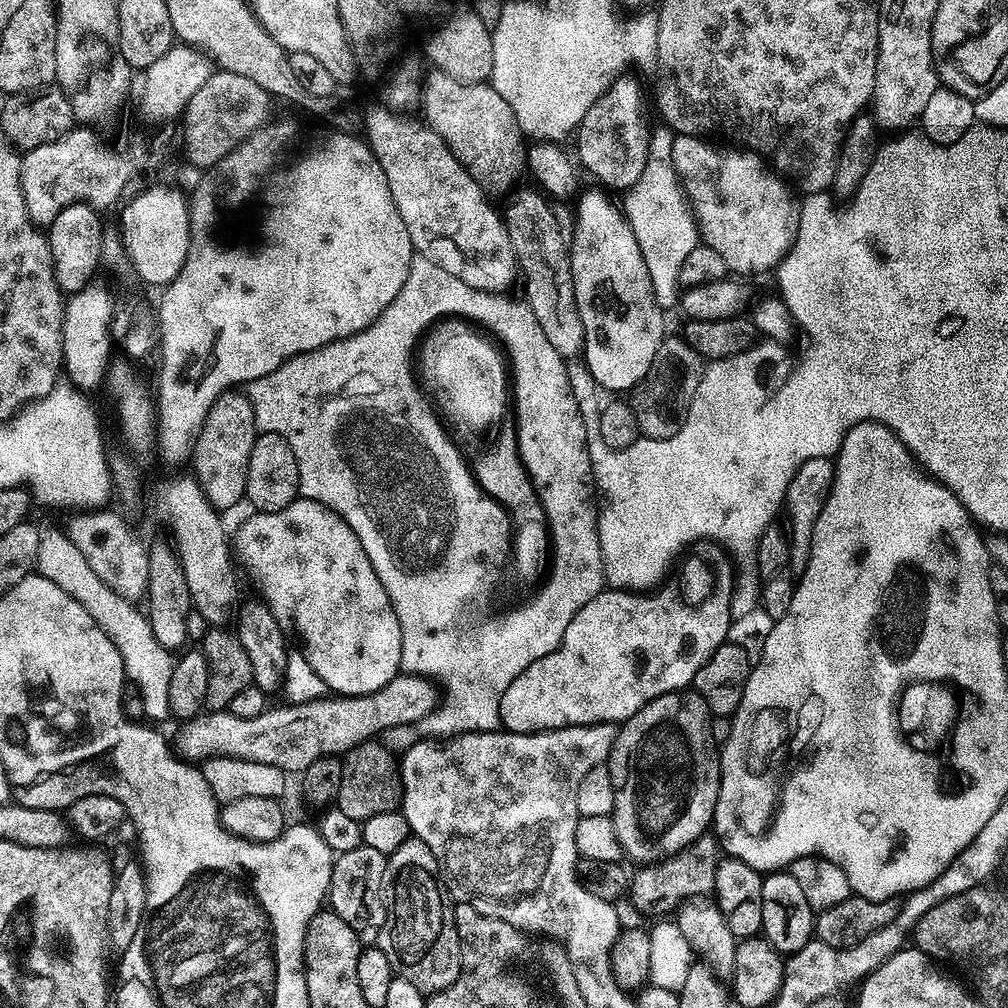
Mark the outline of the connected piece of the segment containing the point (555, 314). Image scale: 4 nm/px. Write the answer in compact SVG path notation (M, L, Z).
M519 188L507 197L508 205L502 208L502 219L506 234L510 234L510 246L514 246L516 267L522 280L524 276L523 299L530 306L534 318L538 318L542 334L546 334L550 346L554 346L560 356L581 355L584 351L584 331L582 318L576 309L572 261L566 236L564 240L560 220L552 213L553 205L539 191L536 193L528 188Z

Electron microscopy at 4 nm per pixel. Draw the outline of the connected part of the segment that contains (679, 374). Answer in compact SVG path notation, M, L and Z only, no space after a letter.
M669 335L662 342L646 378L636 385L630 396L630 403L640 427L641 437L652 442L668 440L678 430L682 430L682 422L686 422L686 414L690 414L690 402L694 402L694 394L698 390L698 382L702 382L705 361L679 335Z

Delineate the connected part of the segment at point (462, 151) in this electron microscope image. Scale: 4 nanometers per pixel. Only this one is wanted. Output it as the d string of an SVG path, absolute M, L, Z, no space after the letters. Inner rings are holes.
M432 70L429 73L429 76L427 73L423 77L418 101L419 107L424 107L424 123L434 130L434 134L438 134L438 138L442 138L442 142L446 142L446 146L450 146L454 158L462 162L474 182L478 182L485 192L507 193L517 183L515 180L526 172L526 137L518 126L518 118L514 118L514 110L506 106L506 98L502 98L502 94L498 94L491 83L467 84L458 82L458 78L450 78L450 74L445 72Z

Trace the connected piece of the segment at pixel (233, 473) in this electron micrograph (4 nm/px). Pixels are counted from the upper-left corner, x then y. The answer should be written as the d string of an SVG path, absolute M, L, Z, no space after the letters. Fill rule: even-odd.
M229 390L223 392L210 406L210 410L200 427L200 433L196 435L196 443L192 446L190 459L192 459L193 468L191 471L194 473L196 481L200 483L200 488L206 494L206 498L217 510L232 508L239 500L245 499L246 470L250 462L250 450L254 450L257 435L254 406L250 402L247 391Z

